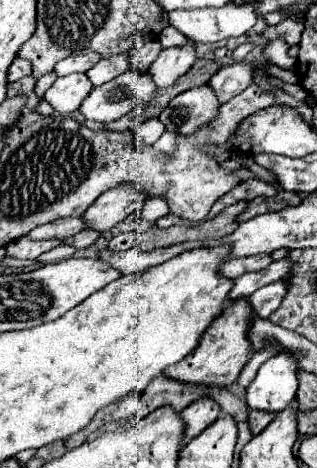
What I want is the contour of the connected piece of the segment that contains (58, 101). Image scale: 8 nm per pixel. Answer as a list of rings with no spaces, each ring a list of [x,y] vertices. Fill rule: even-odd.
[[[69,74],[57,78],[43,98],[51,104],[51,108],[57,114],[71,114],[81,106],[81,102],[87,98],[91,88],[93,84],[85,74]]]

